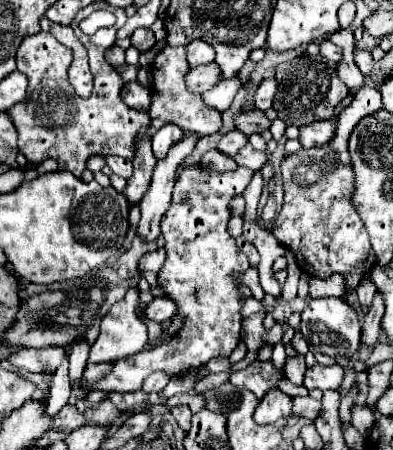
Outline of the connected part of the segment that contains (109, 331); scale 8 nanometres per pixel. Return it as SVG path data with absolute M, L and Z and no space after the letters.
M130 288L126 292L126 296L108 310L108 314L102 318L102 324L100 324L100 336L94 342L94 346L90 348L88 362L96 362L96 364L116 362L120 358L140 352L146 346L148 332L146 332L146 324L138 318L138 304L140 304L140 292L138 292L138 288Z

